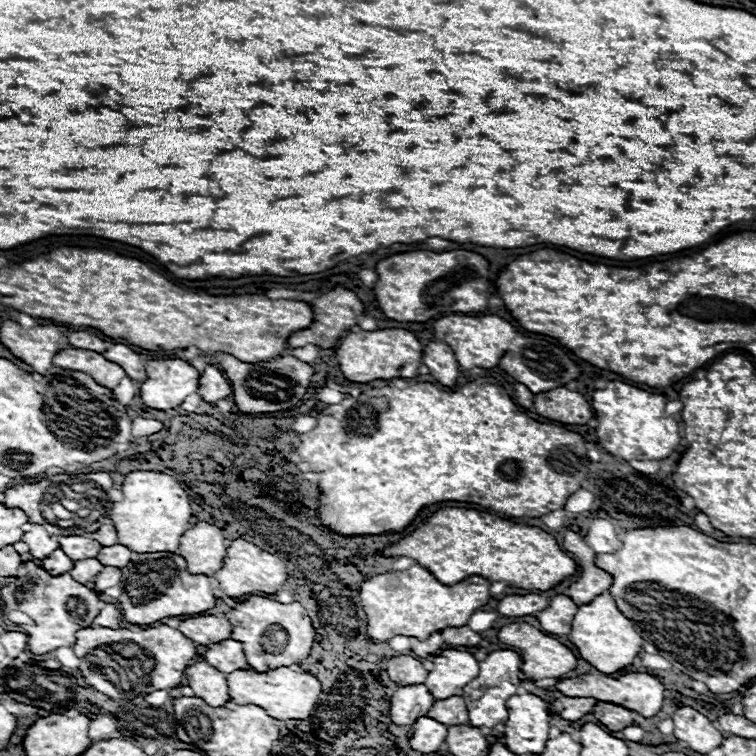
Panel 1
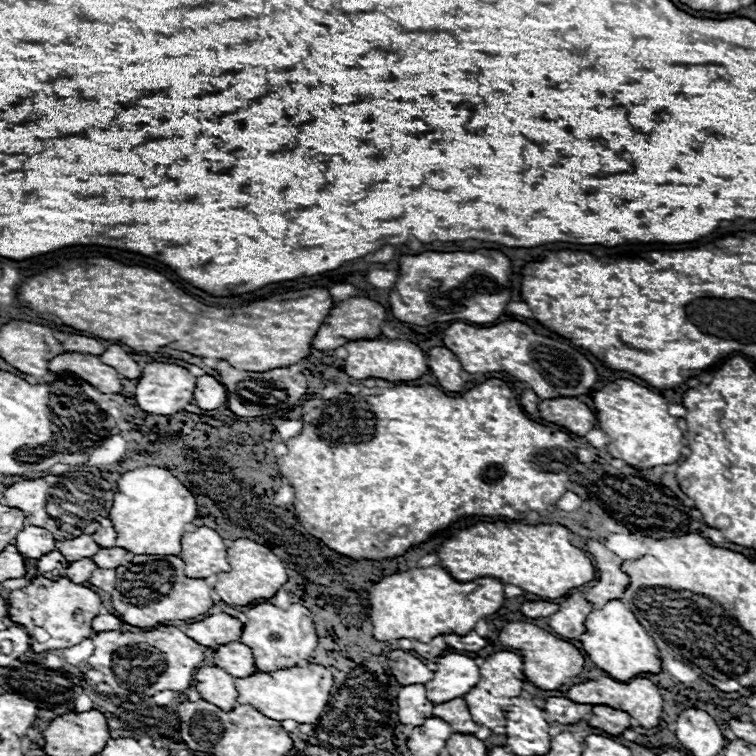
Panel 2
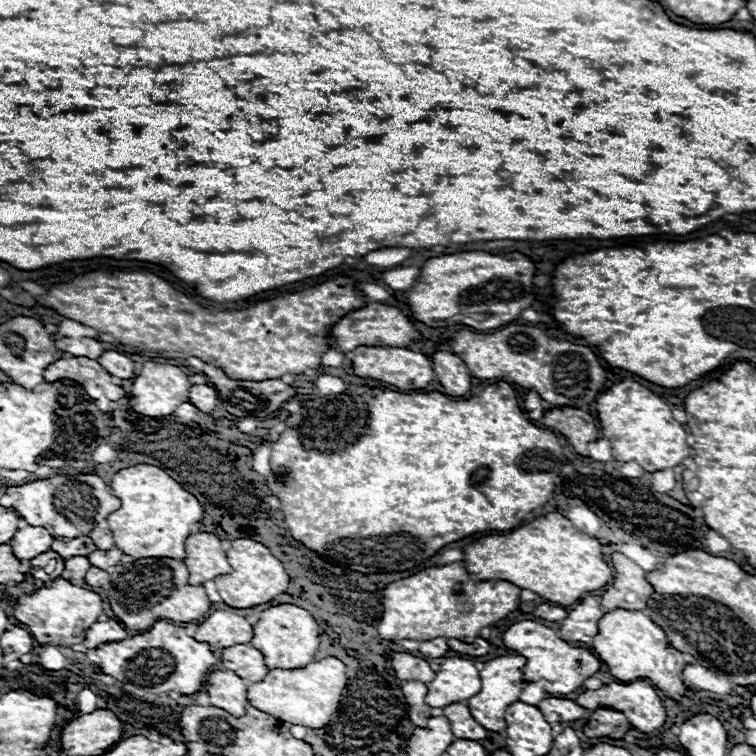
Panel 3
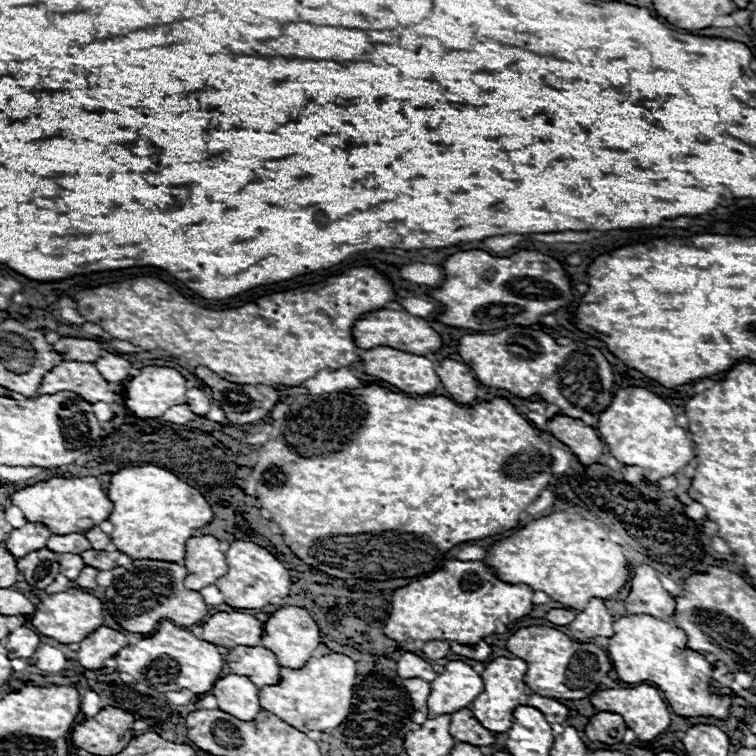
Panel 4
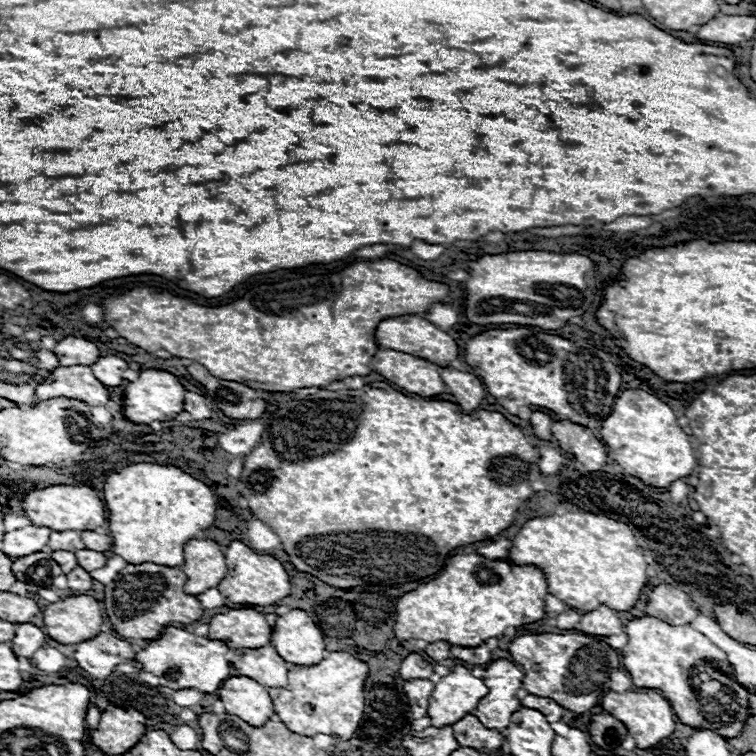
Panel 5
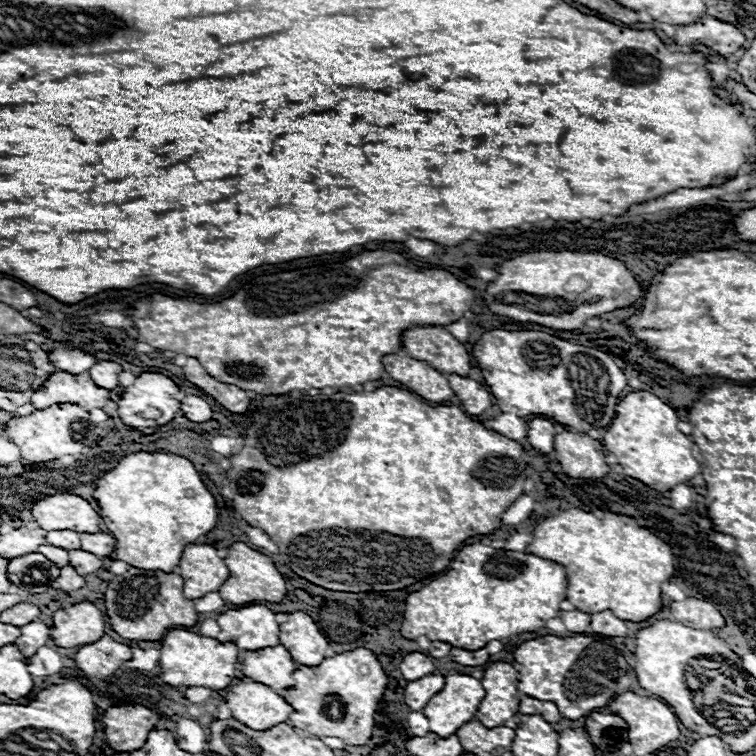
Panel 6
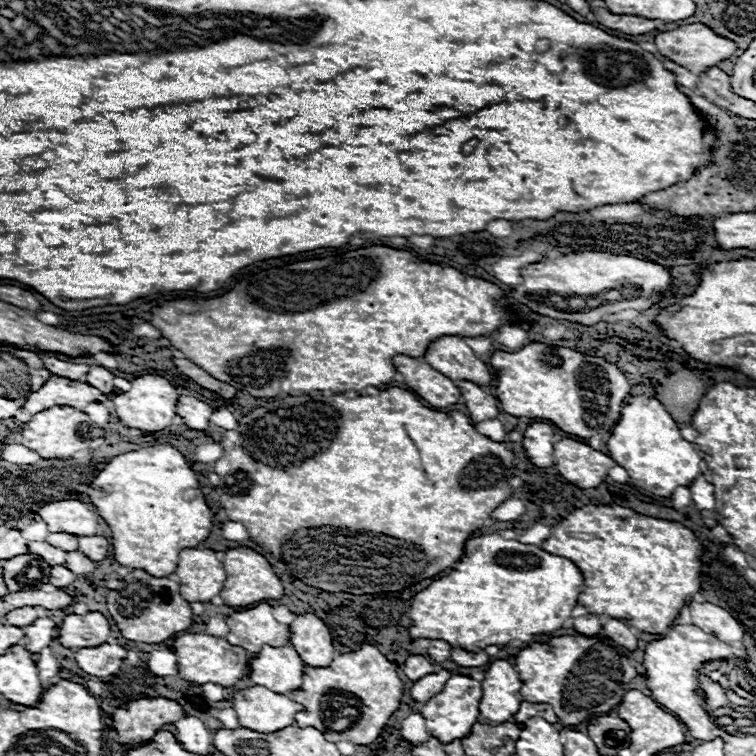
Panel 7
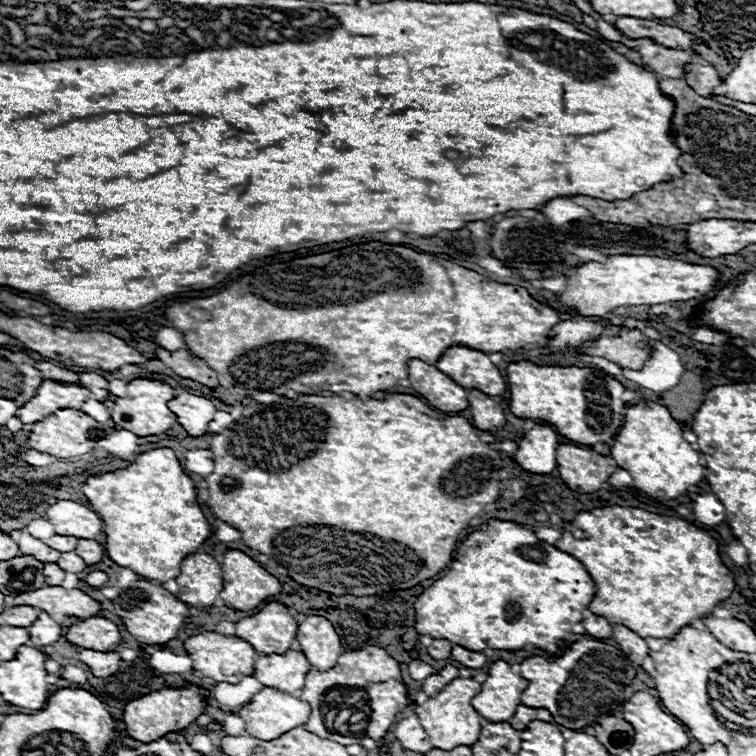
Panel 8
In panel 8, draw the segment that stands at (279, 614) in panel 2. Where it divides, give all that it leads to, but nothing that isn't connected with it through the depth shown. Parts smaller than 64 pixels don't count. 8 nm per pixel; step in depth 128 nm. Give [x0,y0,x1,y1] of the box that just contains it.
[296,616,342,670]

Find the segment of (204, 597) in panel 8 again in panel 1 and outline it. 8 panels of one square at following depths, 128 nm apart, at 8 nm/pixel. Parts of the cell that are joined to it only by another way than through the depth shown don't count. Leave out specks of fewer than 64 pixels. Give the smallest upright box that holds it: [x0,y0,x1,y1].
[180,522,226,576]

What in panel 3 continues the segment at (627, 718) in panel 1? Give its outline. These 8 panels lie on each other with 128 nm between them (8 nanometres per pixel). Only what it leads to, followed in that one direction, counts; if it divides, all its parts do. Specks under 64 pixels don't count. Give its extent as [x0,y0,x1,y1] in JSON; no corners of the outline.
[584,708,630,740]

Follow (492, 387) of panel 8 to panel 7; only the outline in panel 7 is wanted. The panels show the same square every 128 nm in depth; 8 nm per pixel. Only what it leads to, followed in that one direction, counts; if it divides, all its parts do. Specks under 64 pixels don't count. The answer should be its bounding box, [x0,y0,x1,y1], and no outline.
[424,336,492,386]

